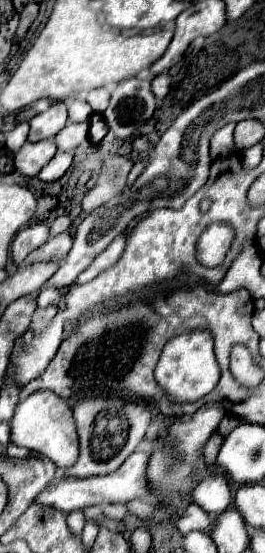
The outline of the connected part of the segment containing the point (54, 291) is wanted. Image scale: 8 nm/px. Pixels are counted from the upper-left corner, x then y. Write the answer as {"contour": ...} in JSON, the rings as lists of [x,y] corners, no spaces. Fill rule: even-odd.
{"contour":[[[48,286],[48,288],[42,288],[40,290],[40,296],[38,296],[38,306],[58,306],[62,300],[62,294],[60,294],[60,288],[54,288],[54,286]]]}

